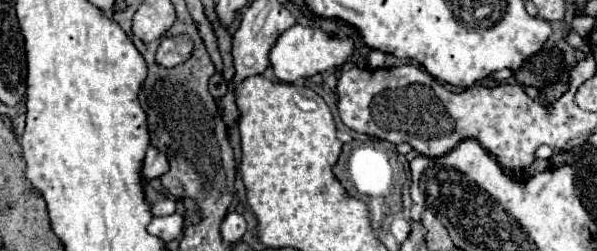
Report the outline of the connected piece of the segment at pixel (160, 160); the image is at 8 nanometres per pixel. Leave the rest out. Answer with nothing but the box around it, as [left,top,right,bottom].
[143,147,169,181]

